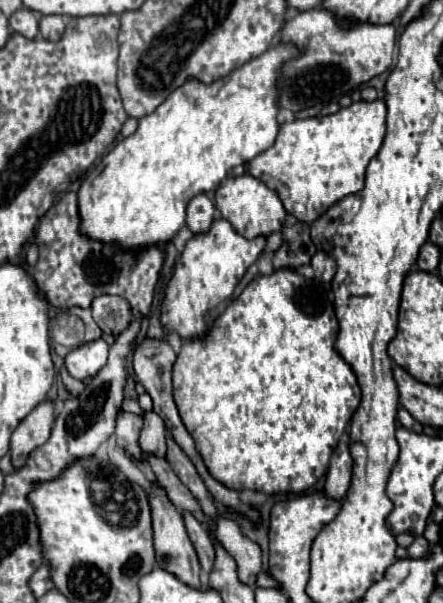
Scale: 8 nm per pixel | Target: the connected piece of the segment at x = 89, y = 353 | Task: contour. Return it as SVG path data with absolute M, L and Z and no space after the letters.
M103 338L85 342L65 356L65 368L73 378L87 380L105 366L107 354L109 354L109 346Z

